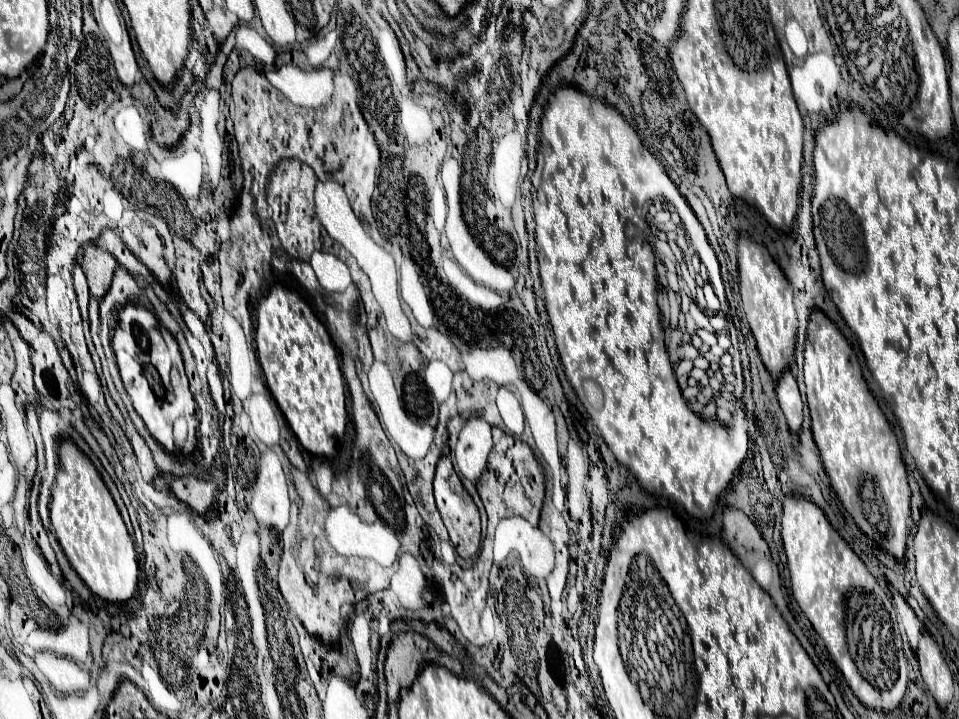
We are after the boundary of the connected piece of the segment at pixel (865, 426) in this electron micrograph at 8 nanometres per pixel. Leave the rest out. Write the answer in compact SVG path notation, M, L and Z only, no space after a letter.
M815 310L809 316L805 340L805 386L811 410L811 430L833 490L837 492L839 500L853 516L857 526L891 556L903 560L905 540L909 534L907 520L911 516L911 490L907 482L907 470L901 460L901 450L885 414L881 412L879 404L867 388L857 354L853 352L845 336L837 330L837 326L821 310Z

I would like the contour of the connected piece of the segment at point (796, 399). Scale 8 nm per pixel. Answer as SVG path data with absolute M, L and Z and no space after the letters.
M789 368L777 380L777 398L779 398L781 410L783 410L785 418L787 418L789 430L799 432L801 424L803 424L803 400L801 400L795 376L793 376L793 372Z

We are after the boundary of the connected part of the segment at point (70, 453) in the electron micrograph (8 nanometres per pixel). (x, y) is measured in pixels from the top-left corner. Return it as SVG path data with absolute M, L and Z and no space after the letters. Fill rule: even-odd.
M73 440L59 446L59 472L49 508L55 536L89 590L109 602L129 600L135 594L139 574L133 540L103 478Z

